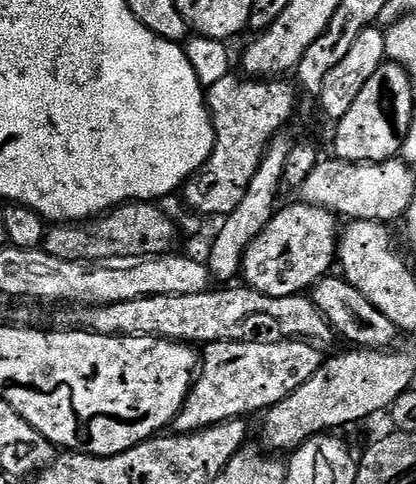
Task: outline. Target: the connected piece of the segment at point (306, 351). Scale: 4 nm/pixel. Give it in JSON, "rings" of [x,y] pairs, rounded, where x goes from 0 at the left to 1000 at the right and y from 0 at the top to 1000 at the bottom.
{"rings":[[[522,702],[517,711],[493,713],[481,727],[471,783],[433,855],[418,866],[416,890],[428,897],[476,893],[541,868],[599,862],[599,851],[637,853],[769,764],[779,729],[764,719],[772,717],[743,702],[675,702],[651,711]]]}

